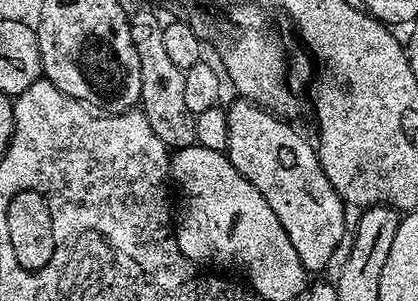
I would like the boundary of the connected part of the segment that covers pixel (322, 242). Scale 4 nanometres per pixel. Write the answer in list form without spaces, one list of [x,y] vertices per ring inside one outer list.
[[[236,99],[232,106],[227,106],[228,115],[228,148],[226,150],[230,163],[248,180],[253,187],[270,203],[270,211],[278,215],[278,223],[290,235],[290,243],[294,243],[294,251],[298,251],[298,259],[309,274],[323,274],[332,258],[336,257],[336,248],[346,240],[344,222],[345,203],[330,187],[330,179],[326,179],[326,171],[322,171],[320,160],[313,142],[308,142],[296,129],[291,129],[277,114],[267,110],[263,105],[255,105],[253,101]]]

